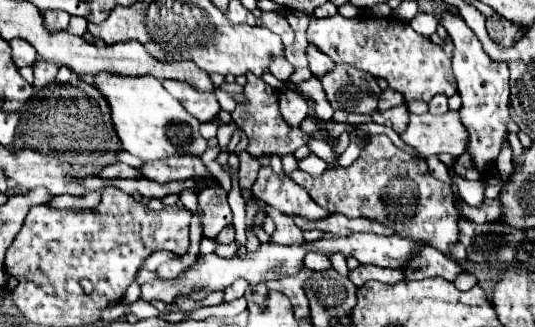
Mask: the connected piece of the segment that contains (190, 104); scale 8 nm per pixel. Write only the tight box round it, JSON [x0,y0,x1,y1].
[162,80,220,122]

